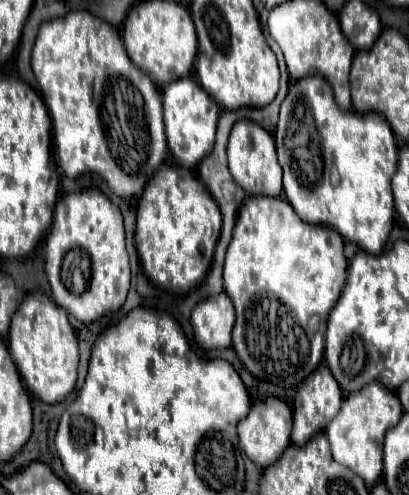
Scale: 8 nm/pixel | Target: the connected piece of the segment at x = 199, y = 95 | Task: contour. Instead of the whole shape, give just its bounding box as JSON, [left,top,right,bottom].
[162,77,220,171]

